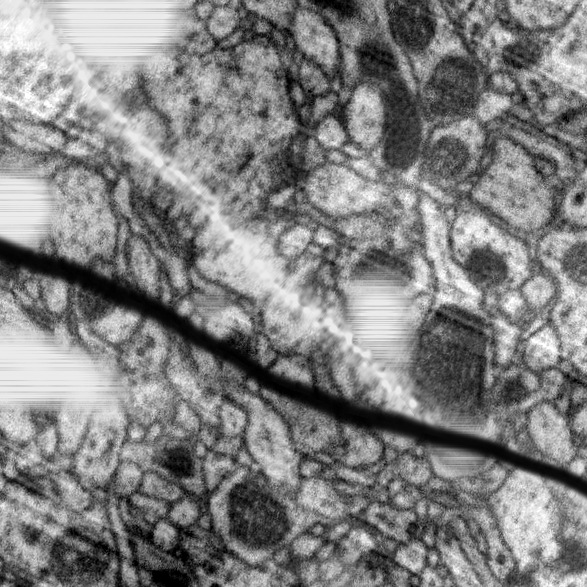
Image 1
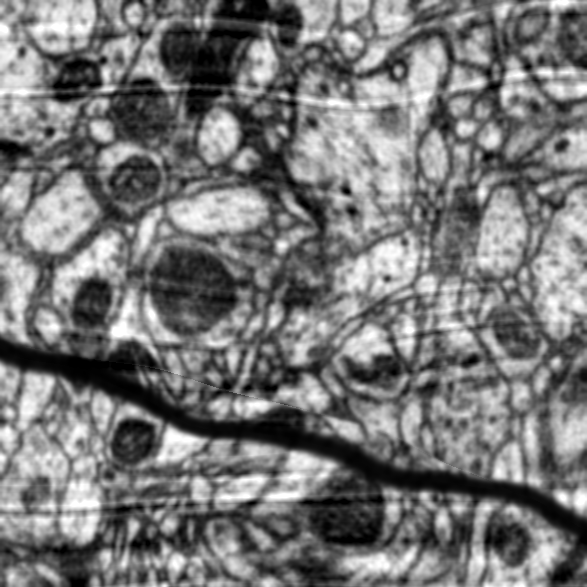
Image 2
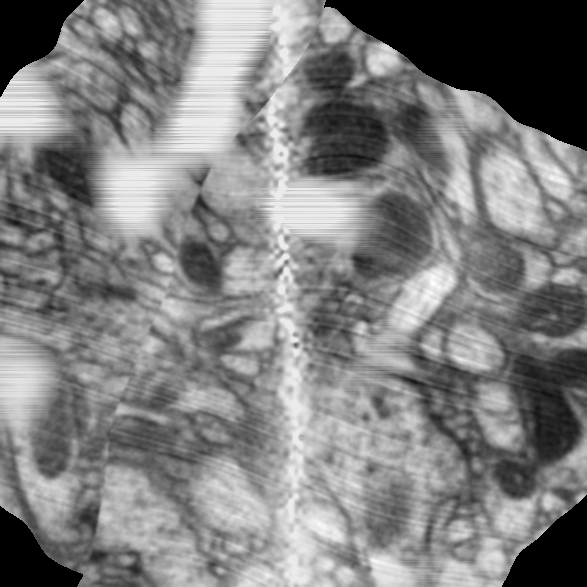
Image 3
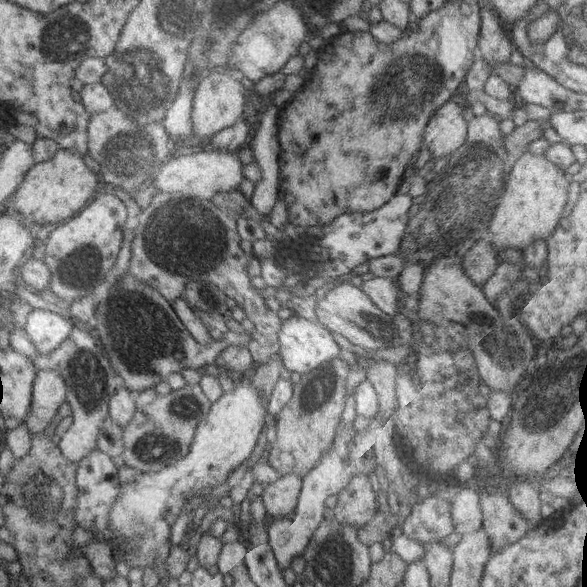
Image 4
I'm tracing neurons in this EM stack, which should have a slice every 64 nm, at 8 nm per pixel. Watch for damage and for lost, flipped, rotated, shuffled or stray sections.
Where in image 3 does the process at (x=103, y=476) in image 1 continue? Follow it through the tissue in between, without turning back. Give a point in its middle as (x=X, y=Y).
(x=53, y=334)

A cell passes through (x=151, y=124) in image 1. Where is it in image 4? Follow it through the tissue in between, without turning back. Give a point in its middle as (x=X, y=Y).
(x=446, y=131)

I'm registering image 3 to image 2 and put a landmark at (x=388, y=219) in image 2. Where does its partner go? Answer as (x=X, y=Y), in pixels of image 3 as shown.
(x=326, y=437)

